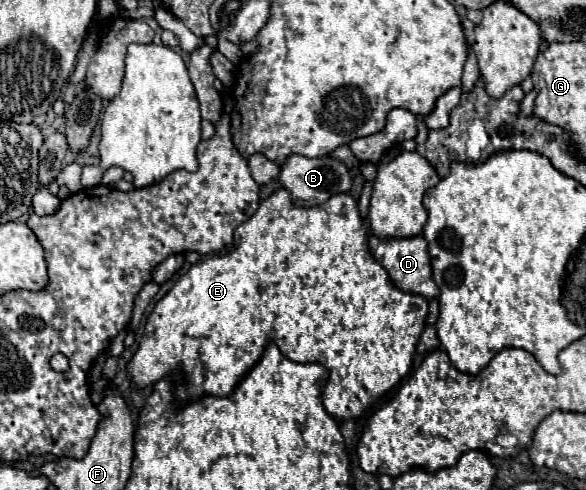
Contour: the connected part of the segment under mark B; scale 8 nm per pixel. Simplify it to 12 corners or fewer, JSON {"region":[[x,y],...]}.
{"region":[[290,156],[280,182],[300,208],[324,204],[354,184],[332,158]]}

